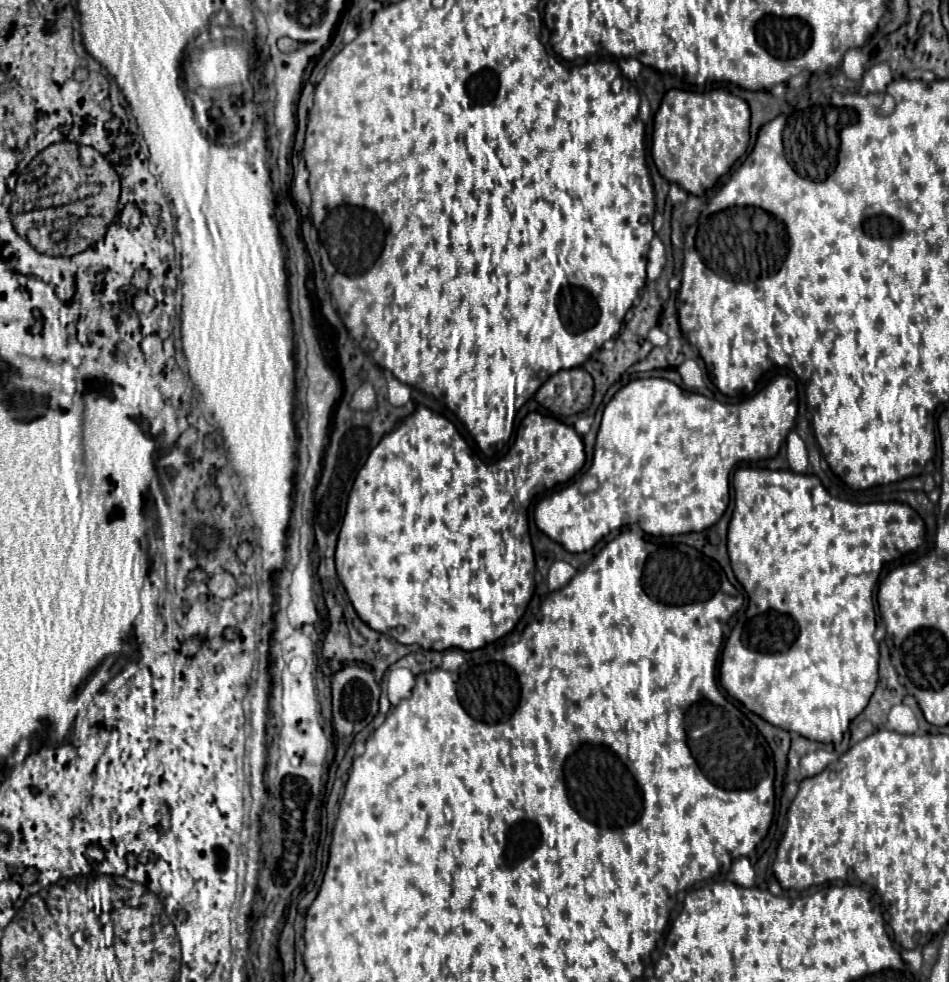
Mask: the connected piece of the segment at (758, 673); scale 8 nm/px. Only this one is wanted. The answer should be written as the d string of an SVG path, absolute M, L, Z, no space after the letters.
M738 469L734 473L734 493L736 493L736 507L734 515L728 527L728 555L732 561L732 571L738 579L738 583L744 587L748 595L748 609L746 619L738 621L728 637L728 643L722 653L720 661L720 683L726 689L726 693L734 699L738 699L746 709L762 717L764 721L782 727L786 731L794 731L806 739L822 741L822 743L840 743L844 733L848 731L854 717L858 717L878 683L879 646L874 639L876 631L876 615L872 605L872 591L878 581L878 575L882 567L894 559L900 559L908 553L914 553L918 547L922 547L926 537L926 527L920 515L902 503L866 503L856 505L842 499L834 499L814 475L800 475L790 471L768 471L768 469Z

